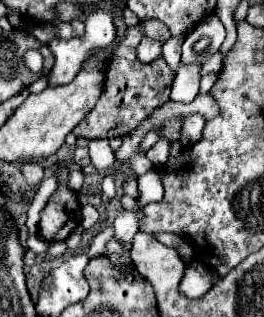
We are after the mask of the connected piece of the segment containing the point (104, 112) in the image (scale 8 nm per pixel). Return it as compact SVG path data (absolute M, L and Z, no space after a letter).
M144 21L126 31L126 39L120 43L120 47L110 59L110 65L106 71L104 93L100 95L96 107L74 127L72 133L76 137L84 137L84 139L126 137L134 133L156 109L160 109L162 103L170 101L172 69L166 63L166 59L158 57L156 61L142 63L136 57L136 47L140 45L144 37L160 37L162 41L170 39L166 25L160 25L160 21Z

